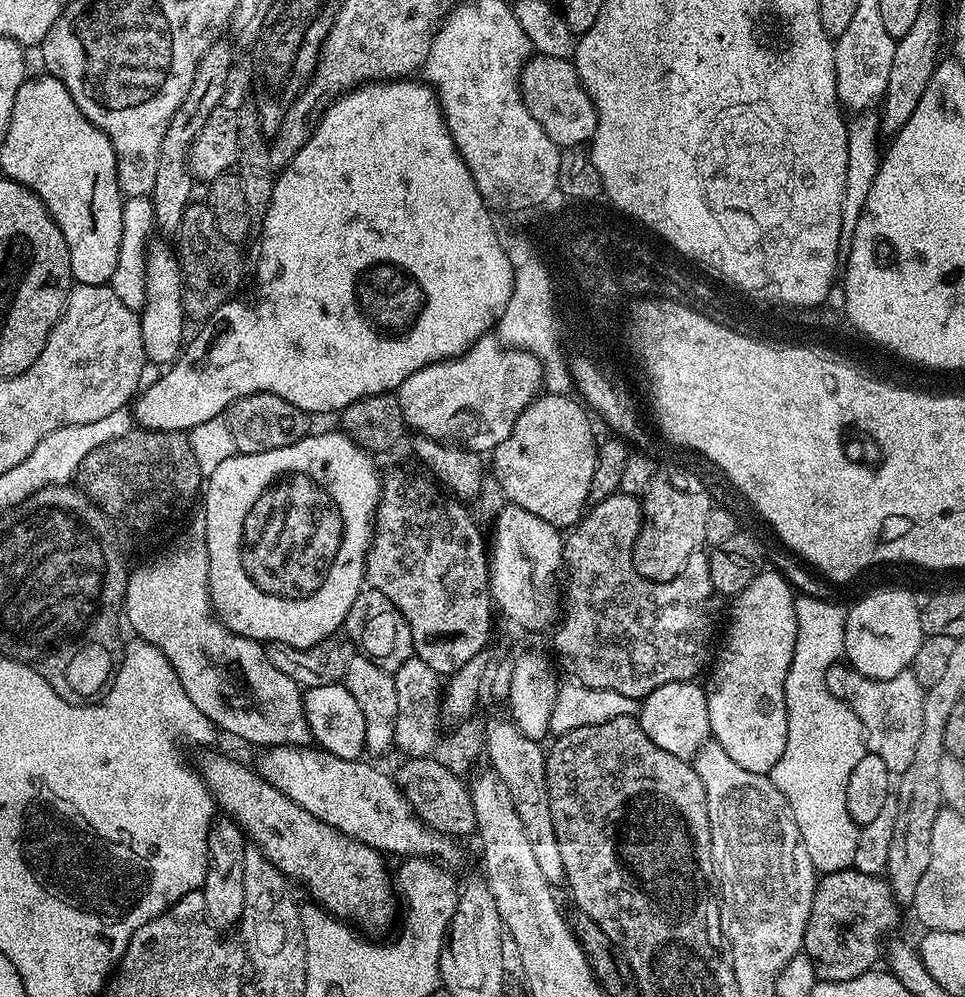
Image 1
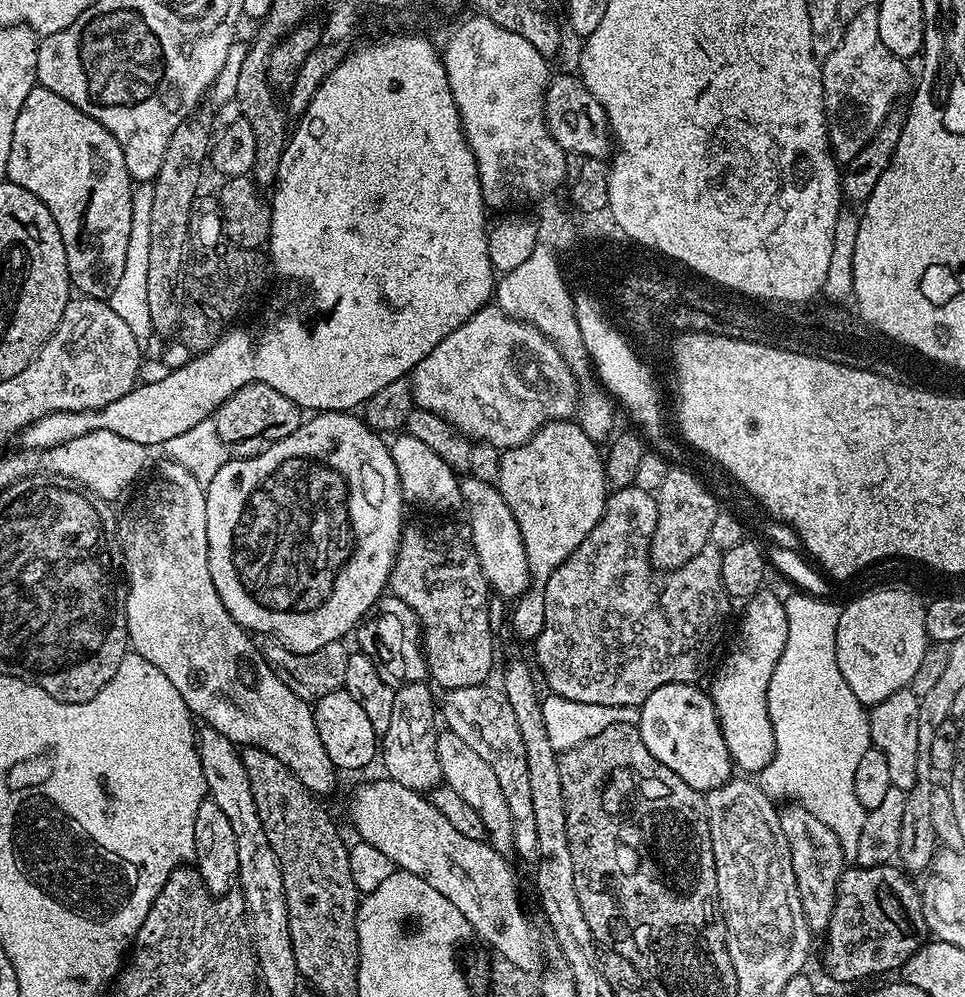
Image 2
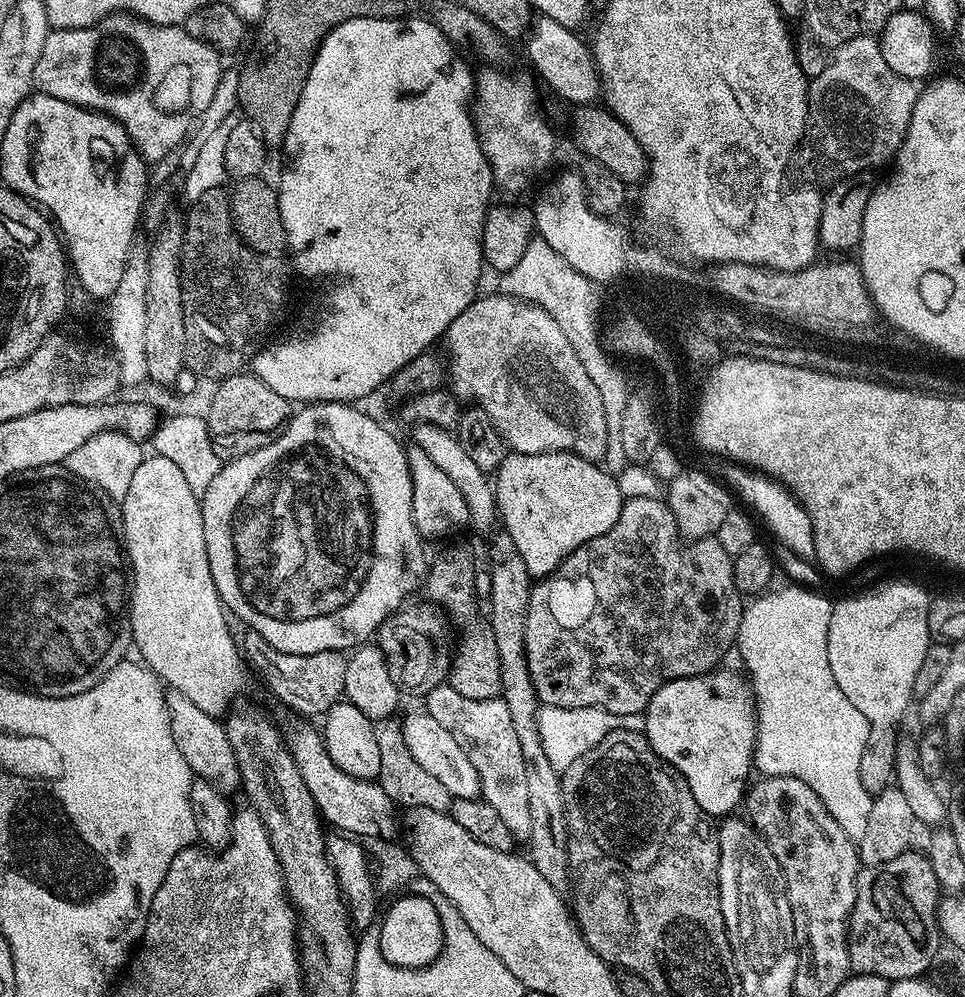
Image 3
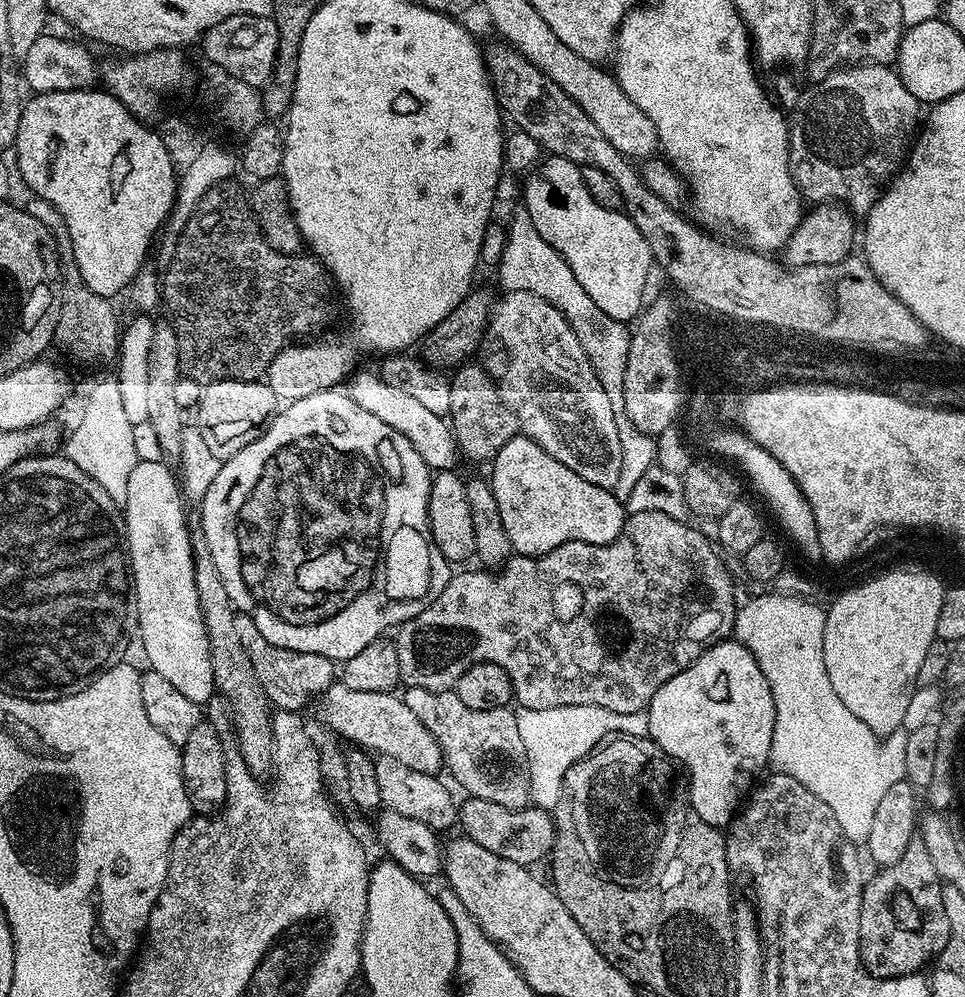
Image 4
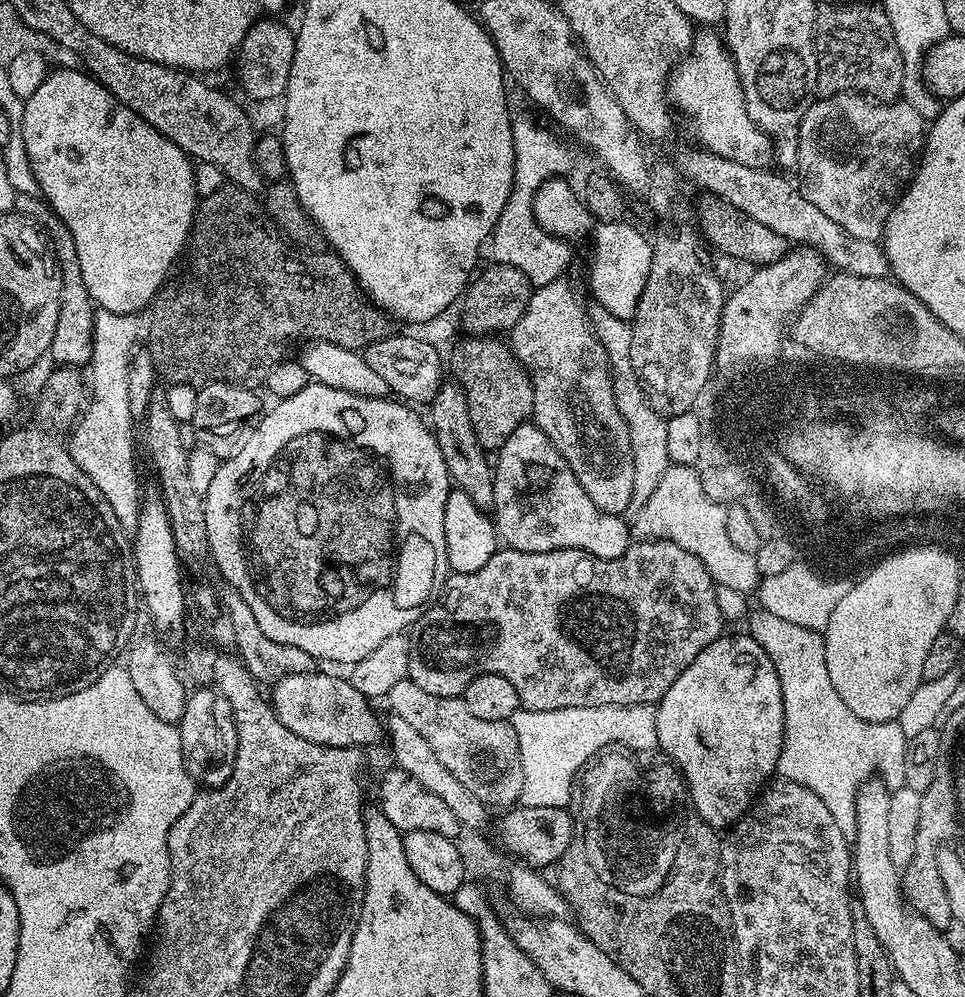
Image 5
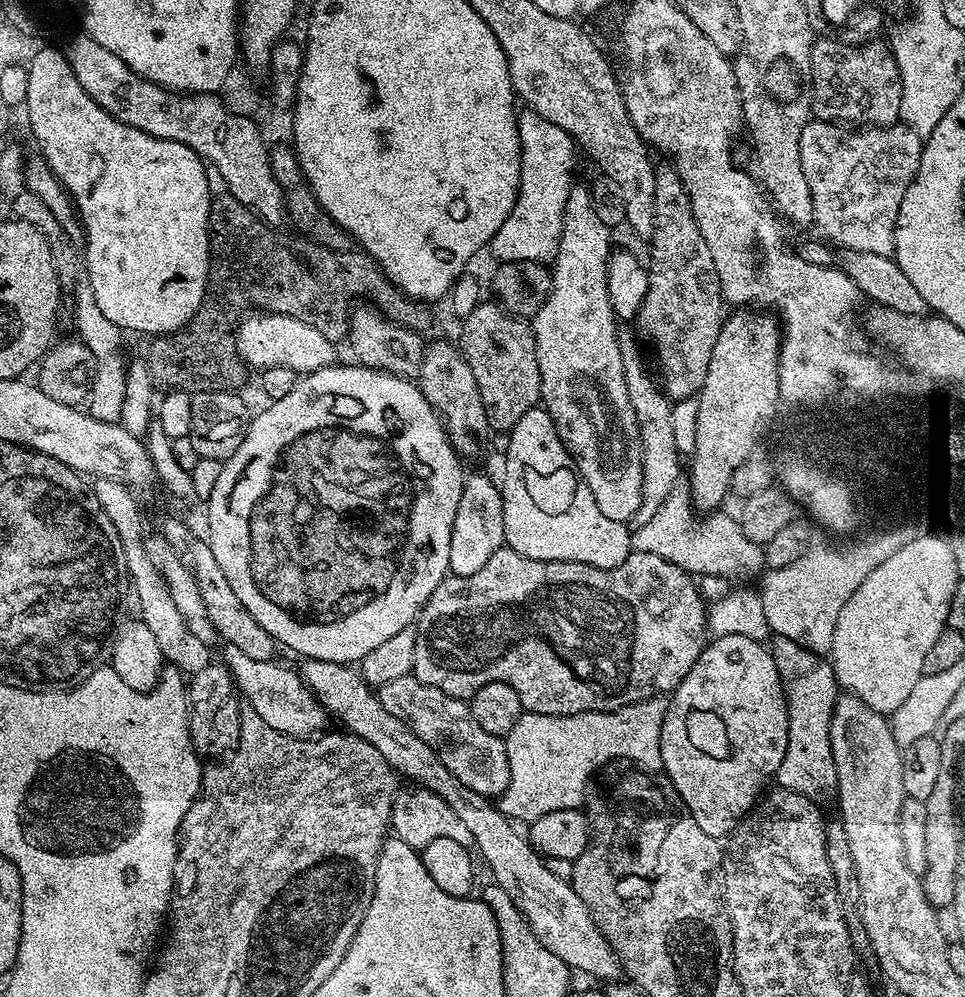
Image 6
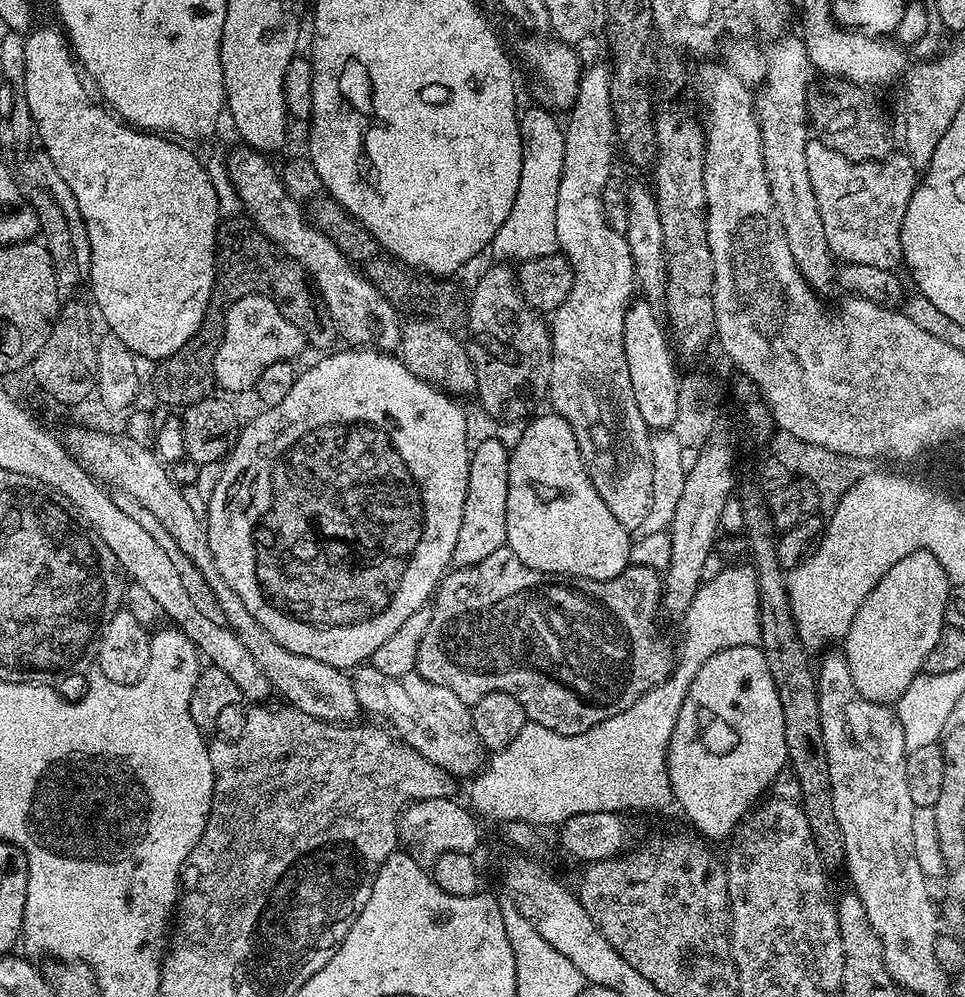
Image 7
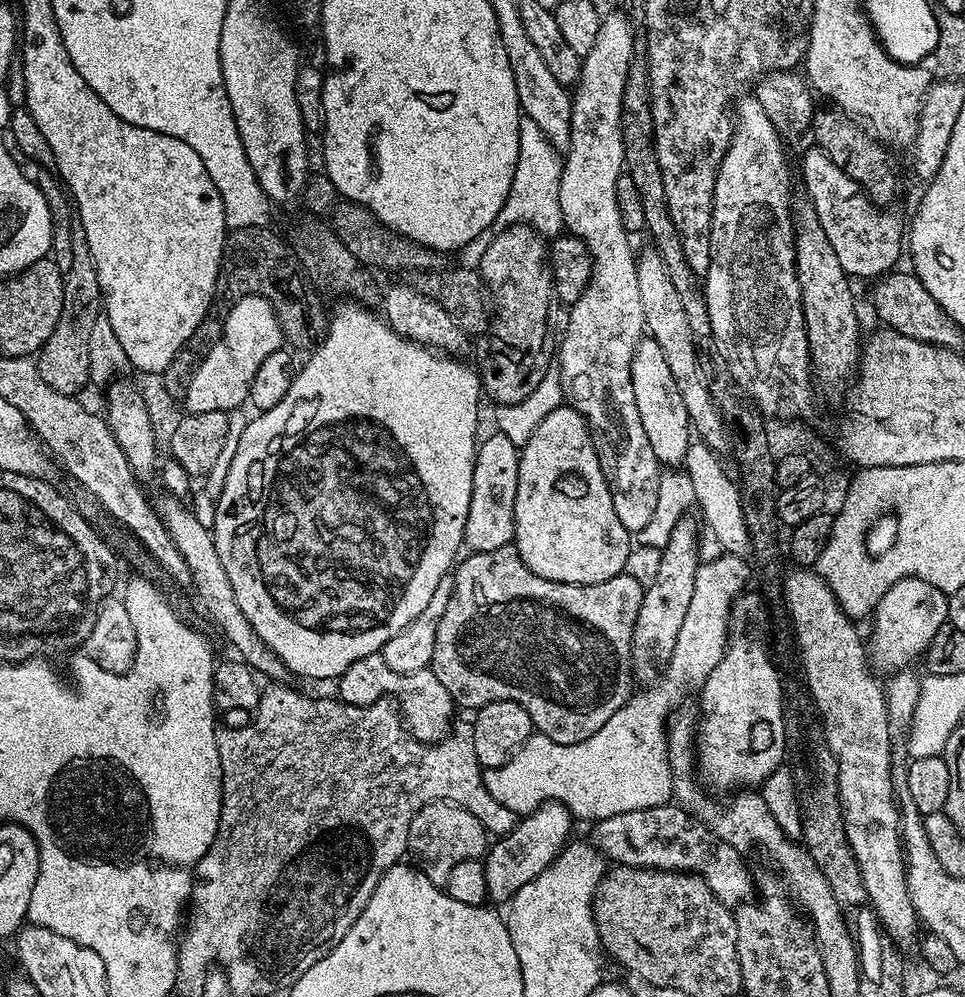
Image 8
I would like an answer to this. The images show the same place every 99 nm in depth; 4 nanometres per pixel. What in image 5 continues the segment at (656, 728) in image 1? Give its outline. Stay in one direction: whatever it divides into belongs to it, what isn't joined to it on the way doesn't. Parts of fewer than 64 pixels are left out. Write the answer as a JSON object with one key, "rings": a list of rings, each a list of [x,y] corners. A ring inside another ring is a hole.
{"rings":[[[722,634],[706,646],[678,674],[674,686],[656,704],[658,748],[675,764],[688,786],[690,803],[712,828],[727,829],[752,807],[762,789],[773,779],[784,745],[784,703],[782,686],[774,662],[750,634]]]}

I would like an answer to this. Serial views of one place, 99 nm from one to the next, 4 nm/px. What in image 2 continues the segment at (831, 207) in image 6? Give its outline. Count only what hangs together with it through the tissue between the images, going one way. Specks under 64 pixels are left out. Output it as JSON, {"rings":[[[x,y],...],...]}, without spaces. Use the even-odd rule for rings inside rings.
{"rings":[[[875,7],[862,10],[855,18],[846,26],[846,34],[842,34],[842,42],[838,42],[838,46],[830,55],[823,57],[822,60],[822,86],[824,87],[824,113],[828,115],[828,142],[832,150],[833,156],[837,161],[847,162],[854,159],[863,147],[872,141],[875,132],[882,126],[885,119],[890,116],[892,107],[896,104],[896,99],[900,96],[900,91],[904,88],[904,64],[905,61],[901,57],[896,56],[890,50],[886,50],[886,45],[882,43],[882,38],[878,38],[878,14]]]}

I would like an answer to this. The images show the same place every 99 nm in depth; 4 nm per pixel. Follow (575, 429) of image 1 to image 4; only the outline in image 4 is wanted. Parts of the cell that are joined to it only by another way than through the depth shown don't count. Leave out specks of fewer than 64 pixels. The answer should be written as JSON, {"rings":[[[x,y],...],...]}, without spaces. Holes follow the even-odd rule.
{"rings":[[[518,434],[510,438],[490,468],[498,514],[502,514],[502,526],[510,534],[513,553],[537,557],[566,542],[609,544],[622,534],[626,508],[621,497],[615,491],[586,482],[570,466],[550,458],[530,437]]]}

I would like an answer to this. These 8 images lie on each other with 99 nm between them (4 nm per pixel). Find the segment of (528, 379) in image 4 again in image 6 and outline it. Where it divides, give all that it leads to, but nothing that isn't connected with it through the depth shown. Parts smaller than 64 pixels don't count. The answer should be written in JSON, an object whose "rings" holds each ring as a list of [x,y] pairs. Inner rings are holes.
{"rings":[[[573,183],[570,198],[566,198],[560,249],[550,268],[552,289],[530,323],[538,354],[540,404],[550,414],[566,450],[576,463],[576,471],[586,486],[590,486],[598,510],[614,522],[628,522],[642,502],[642,454],[638,418],[634,418],[634,406],[630,406],[630,394],[626,391],[618,321],[608,293],[608,258],[613,247],[608,232],[611,232],[609,225],[604,224],[594,211],[589,185]]]}

